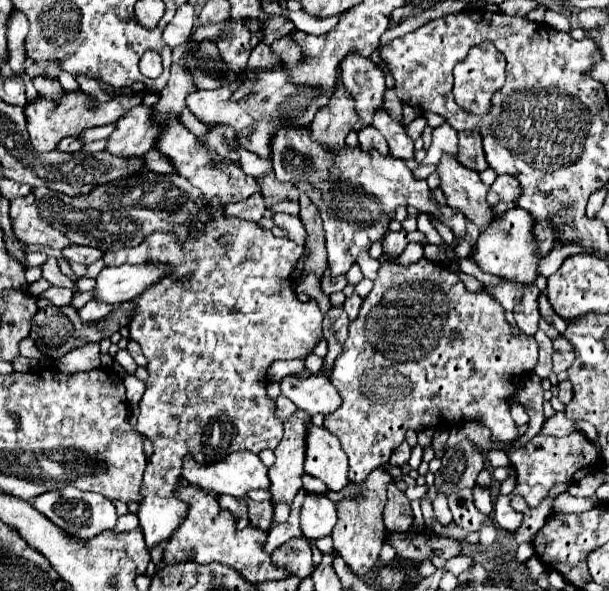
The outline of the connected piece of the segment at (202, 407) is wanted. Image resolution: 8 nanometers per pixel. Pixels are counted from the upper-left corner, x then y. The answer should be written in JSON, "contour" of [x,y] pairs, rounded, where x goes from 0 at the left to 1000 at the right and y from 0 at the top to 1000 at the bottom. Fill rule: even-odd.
{"contour":[[[360,335],[343,338],[340,349],[346,352],[346,372],[317,376],[300,409],[294,409],[287,393],[264,389],[241,399],[223,418],[176,423],[169,435],[174,450],[266,443],[279,447],[282,455],[276,467],[217,506],[222,531],[212,548],[212,572],[232,585],[245,609],[245,643],[238,646],[241,660],[232,673],[232,701],[225,711],[225,728],[255,751],[255,768],[238,792],[225,866],[245,931],[287,900],[307,863],[307,853],[281,839],[297,802],[300,772],[314,768],[327,782],[346,782],[363,778],[379,768],[379,761],[409,761],[419,768],[435,758],[448,761],[465,741],[465,717],[452,707],[452,680],[442,677],[432,660],[438,650],[438,623],[452,609],[504,606],[530,572],[530,531],[521,511],[507,508],[498,514],[478,491],[478,457],[498,430],[498,420],[481,406],[452,403],[445,389],[429,386],[422,376],[386,365],[373,369]],[[386,650],[392,657],[399,650],[402,660],[386,660]],[[409,650],[419,650],[419,660],[409,660]]]}

